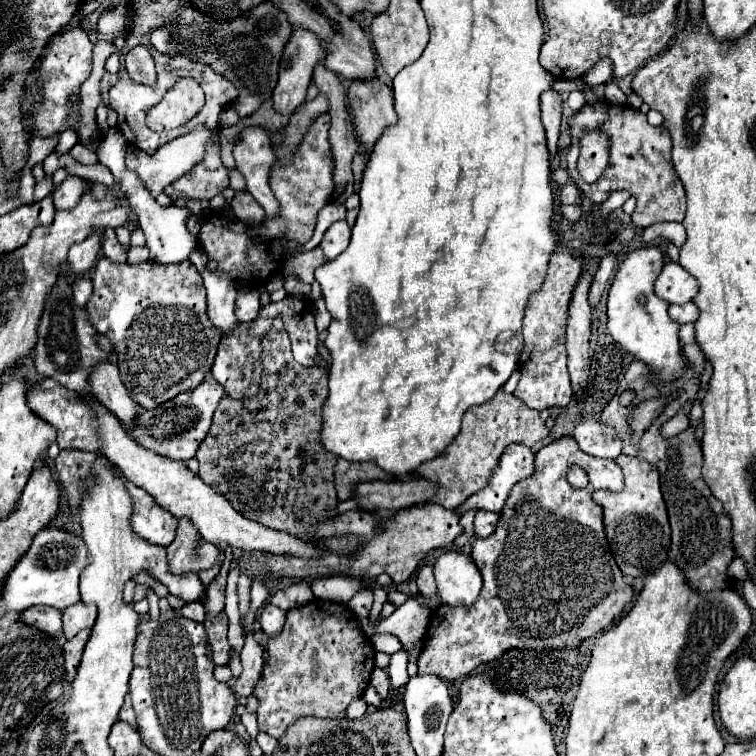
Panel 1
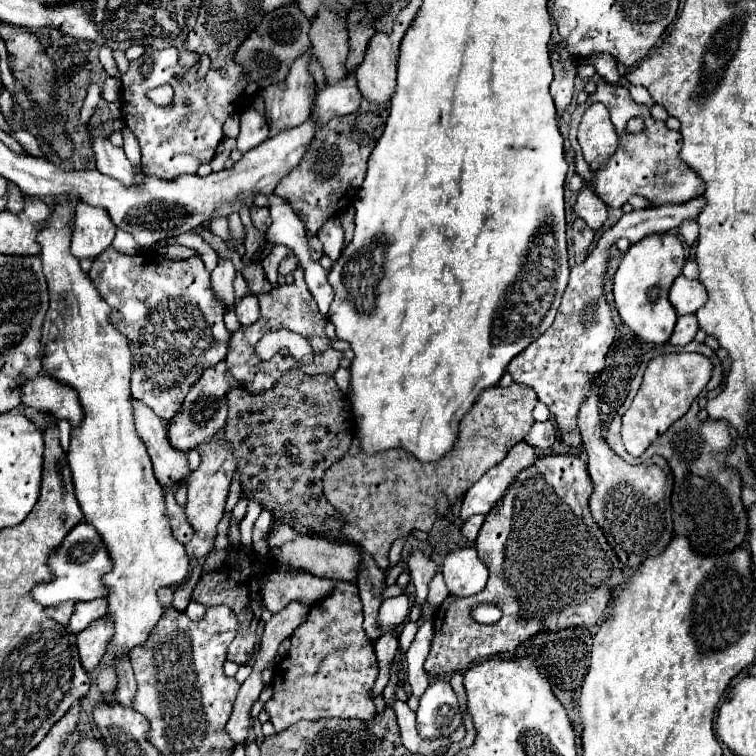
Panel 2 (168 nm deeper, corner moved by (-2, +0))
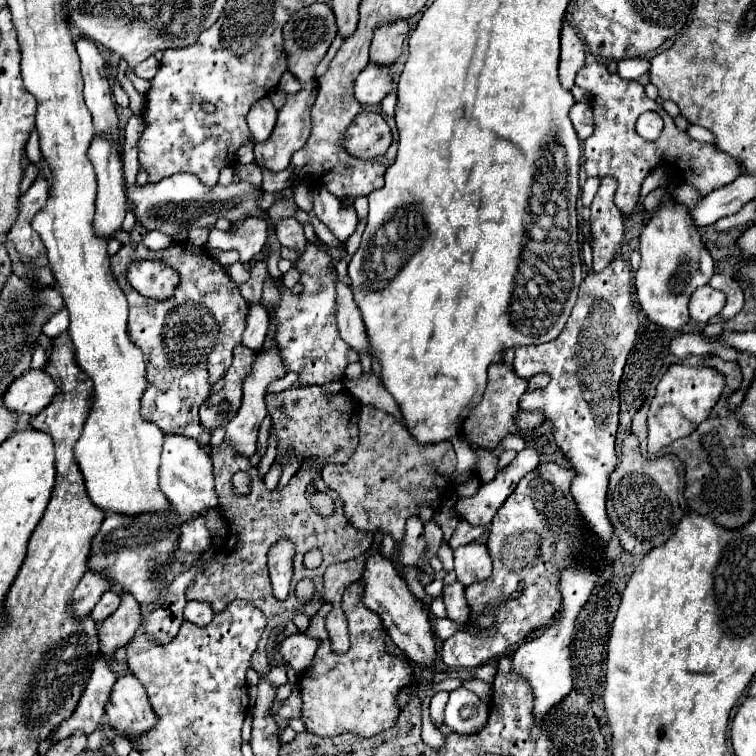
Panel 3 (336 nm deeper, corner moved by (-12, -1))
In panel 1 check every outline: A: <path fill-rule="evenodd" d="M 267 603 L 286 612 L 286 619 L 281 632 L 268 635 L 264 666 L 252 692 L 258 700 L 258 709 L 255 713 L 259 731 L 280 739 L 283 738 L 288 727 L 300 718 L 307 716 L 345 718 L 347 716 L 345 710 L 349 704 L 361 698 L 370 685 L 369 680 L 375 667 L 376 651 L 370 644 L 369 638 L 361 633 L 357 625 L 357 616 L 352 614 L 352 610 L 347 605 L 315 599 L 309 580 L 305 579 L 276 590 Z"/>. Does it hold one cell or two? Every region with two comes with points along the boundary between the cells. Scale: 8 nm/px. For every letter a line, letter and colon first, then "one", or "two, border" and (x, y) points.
A: two, border (314, 599), (302, 605), (293, 606), (285, 611)

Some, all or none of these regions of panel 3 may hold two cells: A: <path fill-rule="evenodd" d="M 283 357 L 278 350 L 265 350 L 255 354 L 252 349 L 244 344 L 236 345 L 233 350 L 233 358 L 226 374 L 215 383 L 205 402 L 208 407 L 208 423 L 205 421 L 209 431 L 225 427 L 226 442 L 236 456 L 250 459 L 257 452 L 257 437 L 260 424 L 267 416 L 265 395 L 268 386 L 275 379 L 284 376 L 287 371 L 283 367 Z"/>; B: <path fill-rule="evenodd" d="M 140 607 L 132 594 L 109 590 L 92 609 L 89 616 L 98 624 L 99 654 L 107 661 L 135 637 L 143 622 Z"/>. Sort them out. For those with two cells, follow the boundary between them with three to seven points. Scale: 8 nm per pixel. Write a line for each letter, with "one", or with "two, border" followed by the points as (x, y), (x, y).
A: two, border (255, 354), (251, 370), (245, 376), (241, 385), (240, 406), (225, 426)
B: two, border (121, 594), (119, 604), (98, 625)

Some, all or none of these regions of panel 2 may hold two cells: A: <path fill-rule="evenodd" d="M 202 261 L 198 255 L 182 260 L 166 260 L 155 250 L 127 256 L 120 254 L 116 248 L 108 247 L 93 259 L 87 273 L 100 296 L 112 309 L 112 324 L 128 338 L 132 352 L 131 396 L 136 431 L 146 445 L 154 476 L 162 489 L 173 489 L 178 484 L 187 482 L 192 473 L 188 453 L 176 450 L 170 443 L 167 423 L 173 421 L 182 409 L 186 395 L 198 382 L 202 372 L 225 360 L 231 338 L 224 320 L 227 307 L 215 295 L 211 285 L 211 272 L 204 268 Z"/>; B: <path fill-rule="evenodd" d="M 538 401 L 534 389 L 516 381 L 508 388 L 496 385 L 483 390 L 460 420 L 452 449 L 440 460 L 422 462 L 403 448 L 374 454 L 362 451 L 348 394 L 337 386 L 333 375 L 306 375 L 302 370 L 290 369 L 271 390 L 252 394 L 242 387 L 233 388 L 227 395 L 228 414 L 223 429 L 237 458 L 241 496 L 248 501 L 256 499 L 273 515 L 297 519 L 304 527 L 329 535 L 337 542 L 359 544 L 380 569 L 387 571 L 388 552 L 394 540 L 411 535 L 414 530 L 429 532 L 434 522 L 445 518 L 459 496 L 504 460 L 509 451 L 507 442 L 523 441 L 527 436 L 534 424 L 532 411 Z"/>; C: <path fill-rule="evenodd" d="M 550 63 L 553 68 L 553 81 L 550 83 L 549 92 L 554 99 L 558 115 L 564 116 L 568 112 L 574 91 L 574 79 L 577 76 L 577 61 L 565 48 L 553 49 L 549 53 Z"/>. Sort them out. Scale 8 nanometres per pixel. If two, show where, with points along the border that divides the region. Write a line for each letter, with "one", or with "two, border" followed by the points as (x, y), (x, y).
A: two, border (133, 399), (135, 398), (147, 405), (156, 415), (167, 422)
B: two, border (355, 433), (345, 454), (321, 476), (325, 499), (343, 519), (341, 533), (346, 541)
C: one

